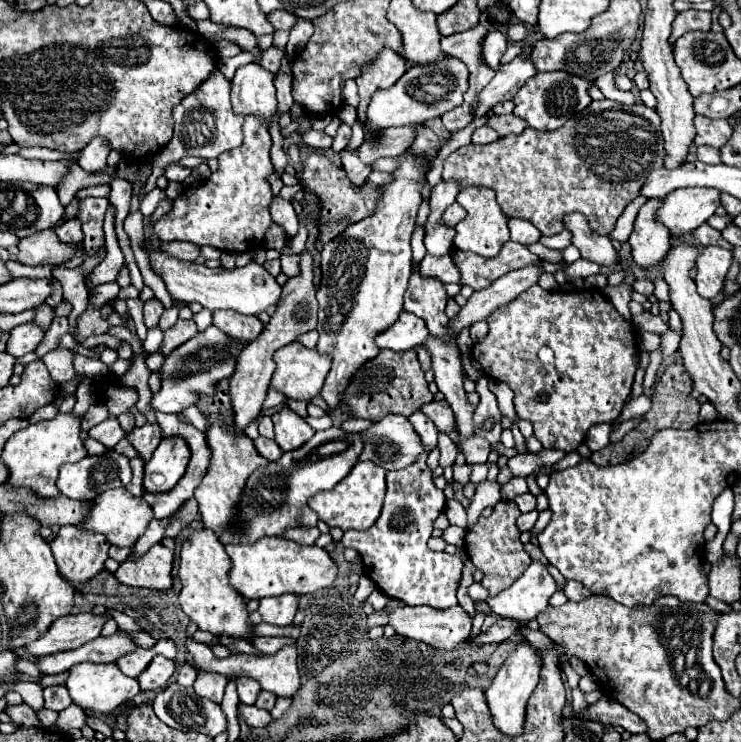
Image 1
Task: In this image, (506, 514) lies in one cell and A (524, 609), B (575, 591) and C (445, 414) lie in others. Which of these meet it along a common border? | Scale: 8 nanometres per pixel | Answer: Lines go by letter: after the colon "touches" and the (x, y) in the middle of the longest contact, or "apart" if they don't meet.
A: touches (507, 586)
B: apart
C: apart

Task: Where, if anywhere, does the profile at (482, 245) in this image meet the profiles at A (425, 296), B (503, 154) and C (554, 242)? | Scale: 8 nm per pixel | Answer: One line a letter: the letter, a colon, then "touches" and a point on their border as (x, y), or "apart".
A: apart
B: touches (495, 196)
C: apart

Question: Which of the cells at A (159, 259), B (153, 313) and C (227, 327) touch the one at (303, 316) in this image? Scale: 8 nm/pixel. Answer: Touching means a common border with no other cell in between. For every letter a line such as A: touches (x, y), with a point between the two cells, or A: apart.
A: touches (279, 296)
B: apart
C: touches (256, 337)

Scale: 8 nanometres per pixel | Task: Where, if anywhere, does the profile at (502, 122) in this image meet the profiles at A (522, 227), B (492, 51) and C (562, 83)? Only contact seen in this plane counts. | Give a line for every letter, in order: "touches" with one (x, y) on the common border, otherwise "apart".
A: apart
B: apart
C: touches (520, 118)

